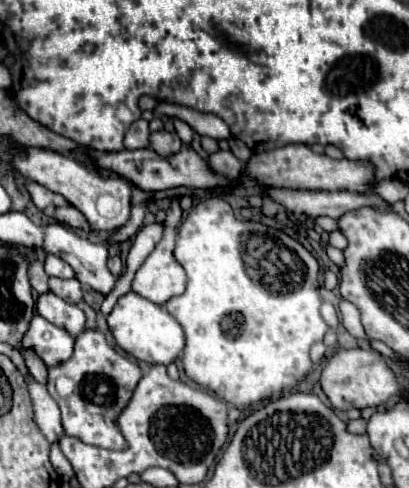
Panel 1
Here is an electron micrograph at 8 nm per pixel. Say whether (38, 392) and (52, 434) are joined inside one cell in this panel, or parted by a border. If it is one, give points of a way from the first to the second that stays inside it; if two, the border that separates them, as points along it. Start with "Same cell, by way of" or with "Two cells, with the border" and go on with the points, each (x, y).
Same cell, by way of (51, 434)

